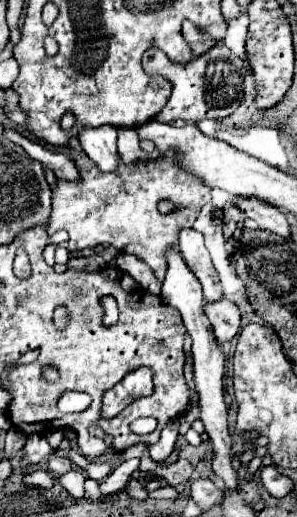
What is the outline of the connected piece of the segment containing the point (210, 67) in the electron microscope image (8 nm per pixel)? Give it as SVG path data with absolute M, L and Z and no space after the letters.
M217 42L211 50L197 56L191 62L171 62L167 54L161 50L147 50L143 56L143 68L149 74L161 74L171 82L171 96L165 108L155 116L157 122L173 122L183 118L187 122L199 122L203 118L227 118L231 116L241 100L243 100L243 76L245 76L245 62L235 56L225 44Z

